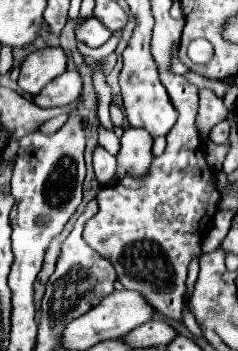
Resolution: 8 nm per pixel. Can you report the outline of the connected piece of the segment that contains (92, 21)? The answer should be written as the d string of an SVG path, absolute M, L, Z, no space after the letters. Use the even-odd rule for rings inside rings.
M95 17L77 21L73 33L75 33L77 41L81 41L89 47L101 47L111 37L111 31L105 29L105 25L101 25L101 21L97 21Z

